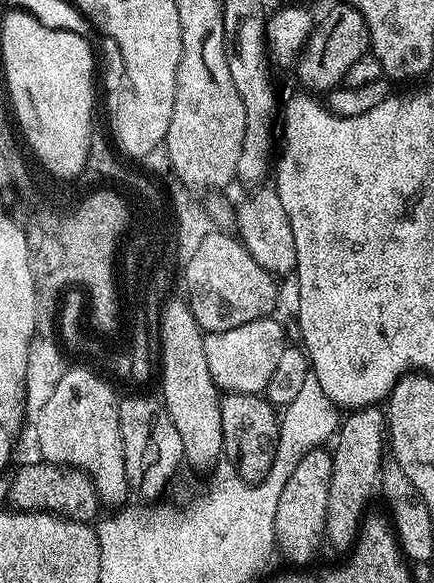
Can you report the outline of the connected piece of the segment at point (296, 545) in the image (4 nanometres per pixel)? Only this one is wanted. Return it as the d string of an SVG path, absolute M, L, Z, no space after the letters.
M324 446L311 449L299 465L295 465L295 473L287 477L287 485L283 485L283 493L279 496L279 509L275 509L275 537L277 538L275 547L285 559L290 559L293 565L309 565L314 562L313 554L317 551L317 546L323 543L325 533L325 514L327 513L327 493L329 492L329 482L333 476L333 453L332 450Z

